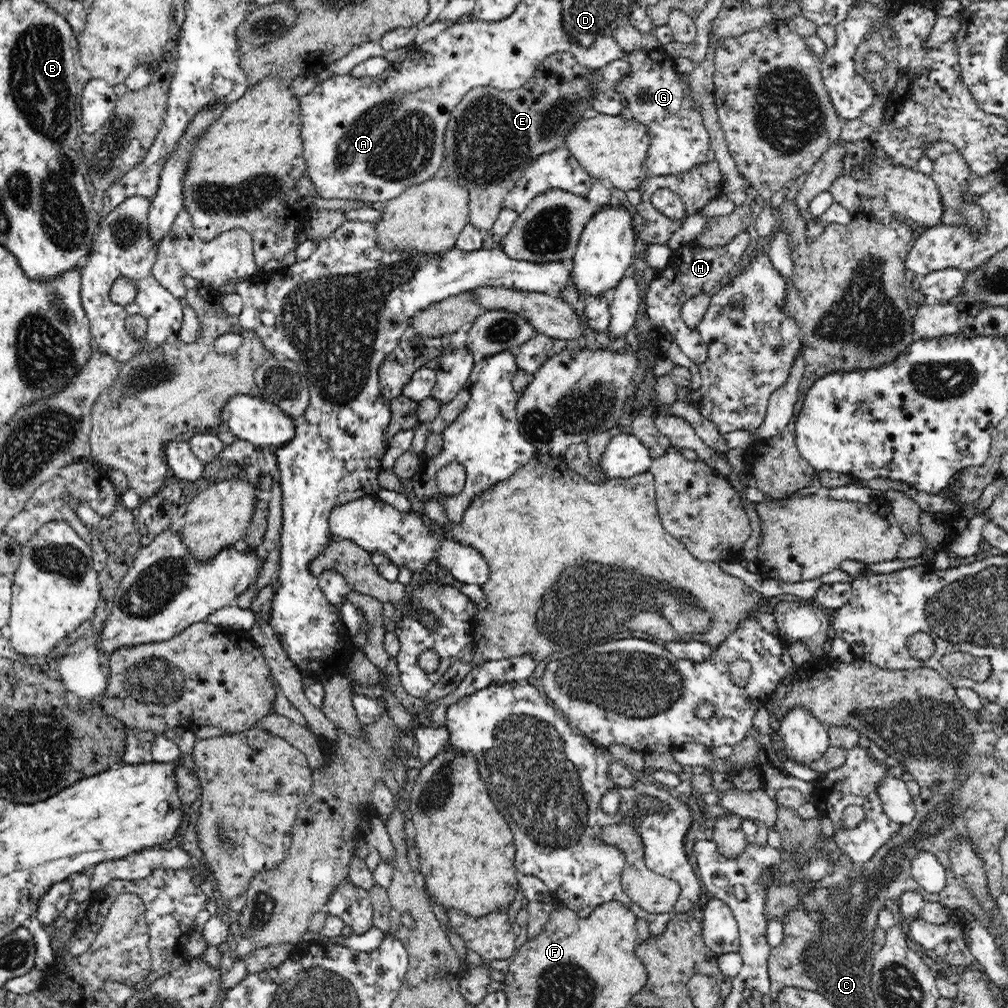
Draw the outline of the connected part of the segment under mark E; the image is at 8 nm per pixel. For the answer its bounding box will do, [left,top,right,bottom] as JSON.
[440,51,598,234]

